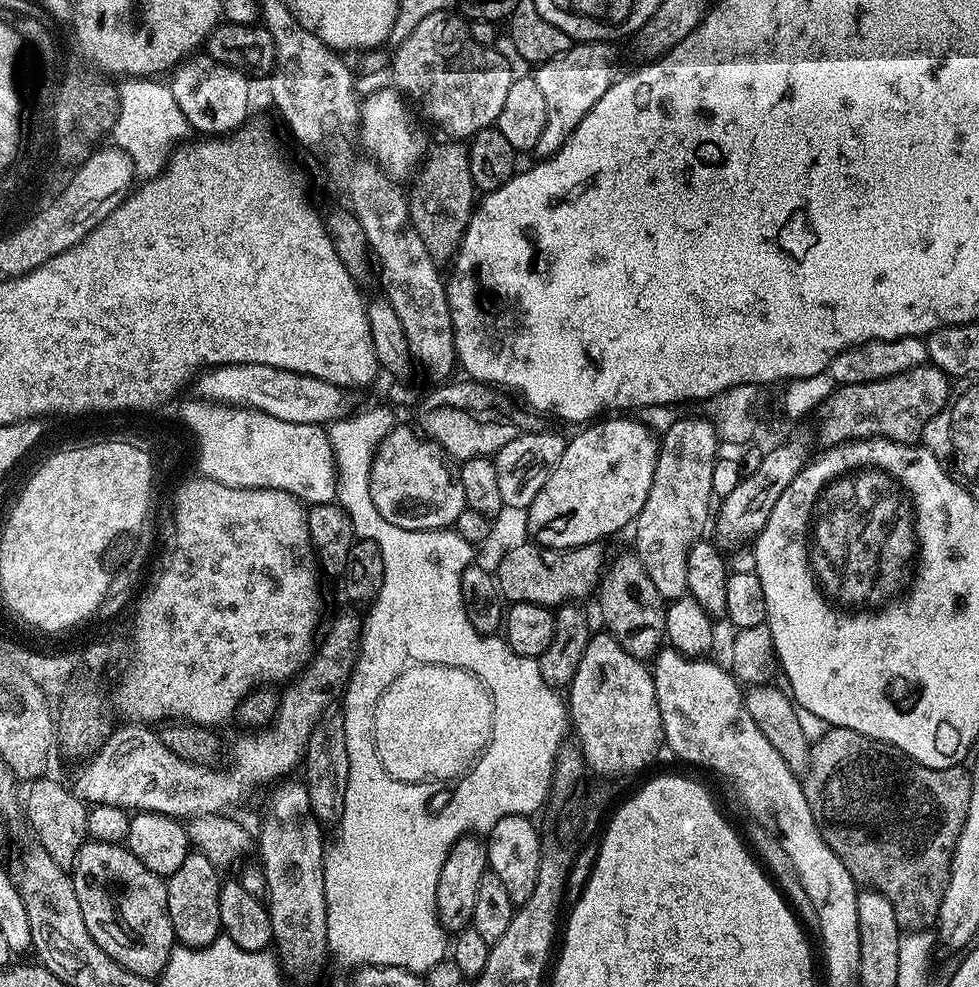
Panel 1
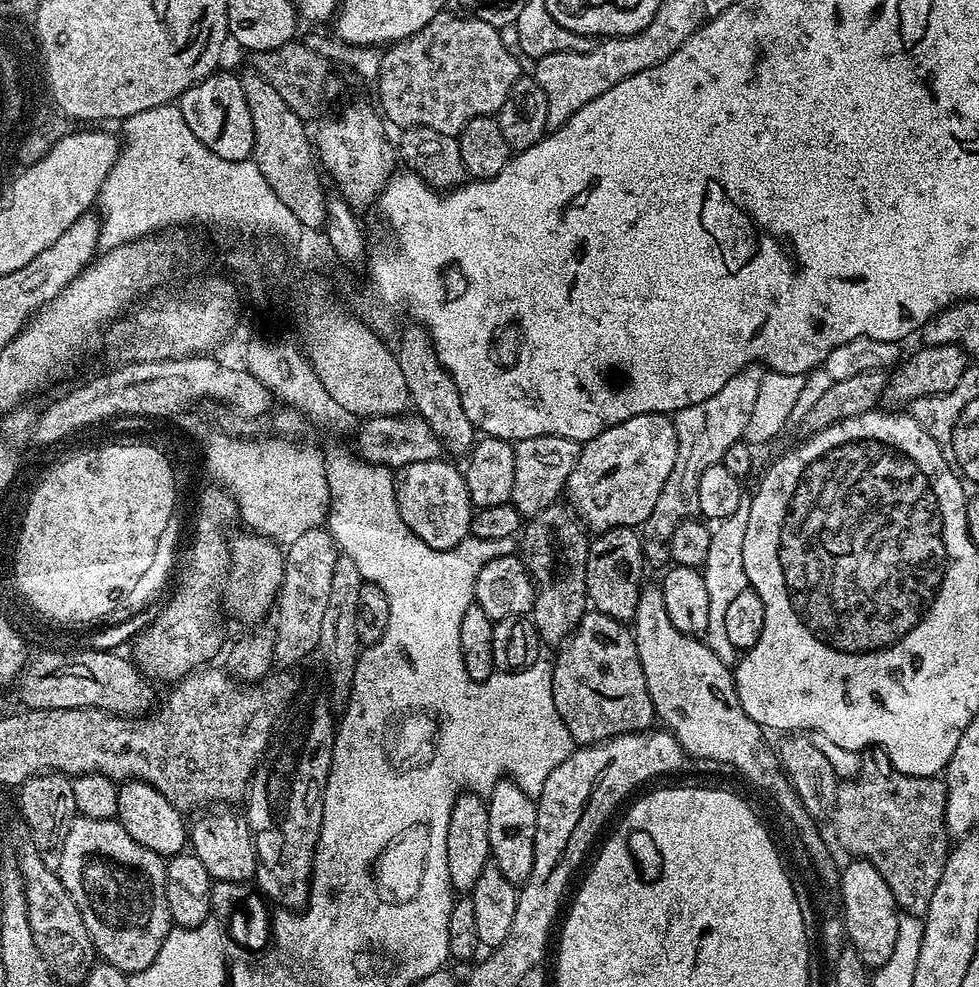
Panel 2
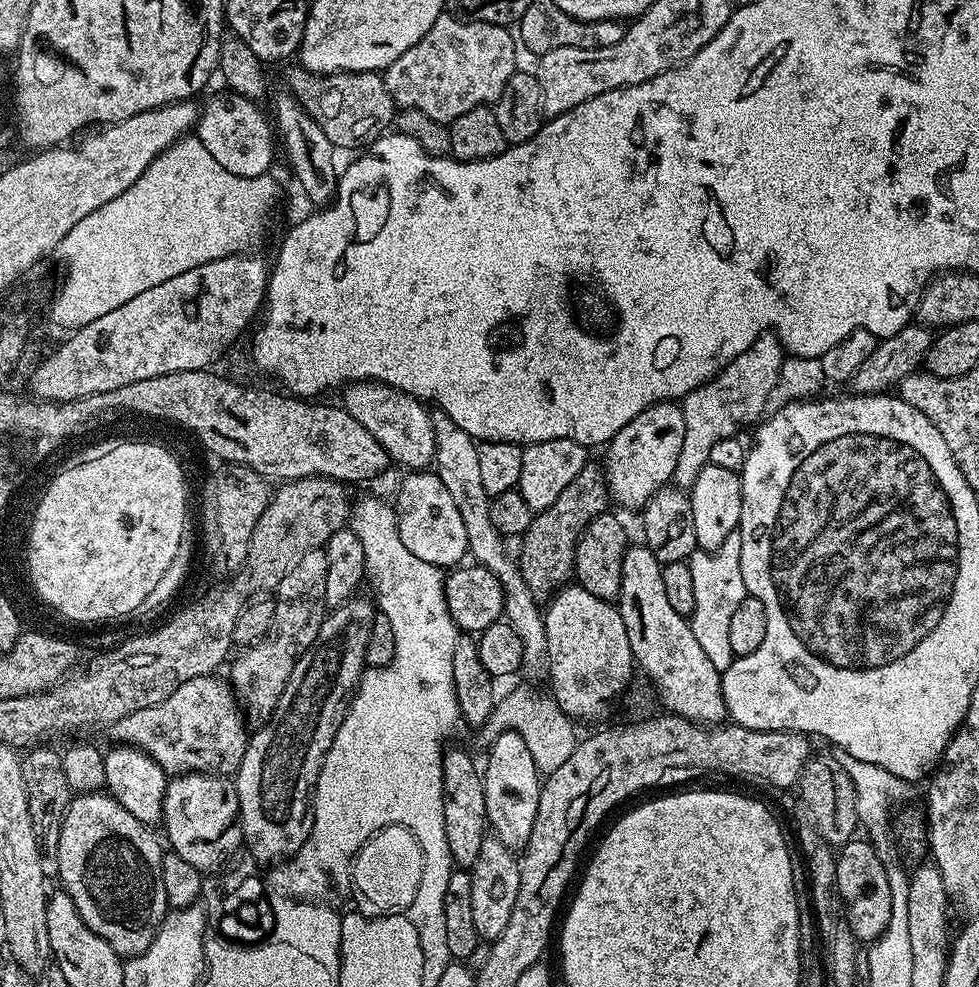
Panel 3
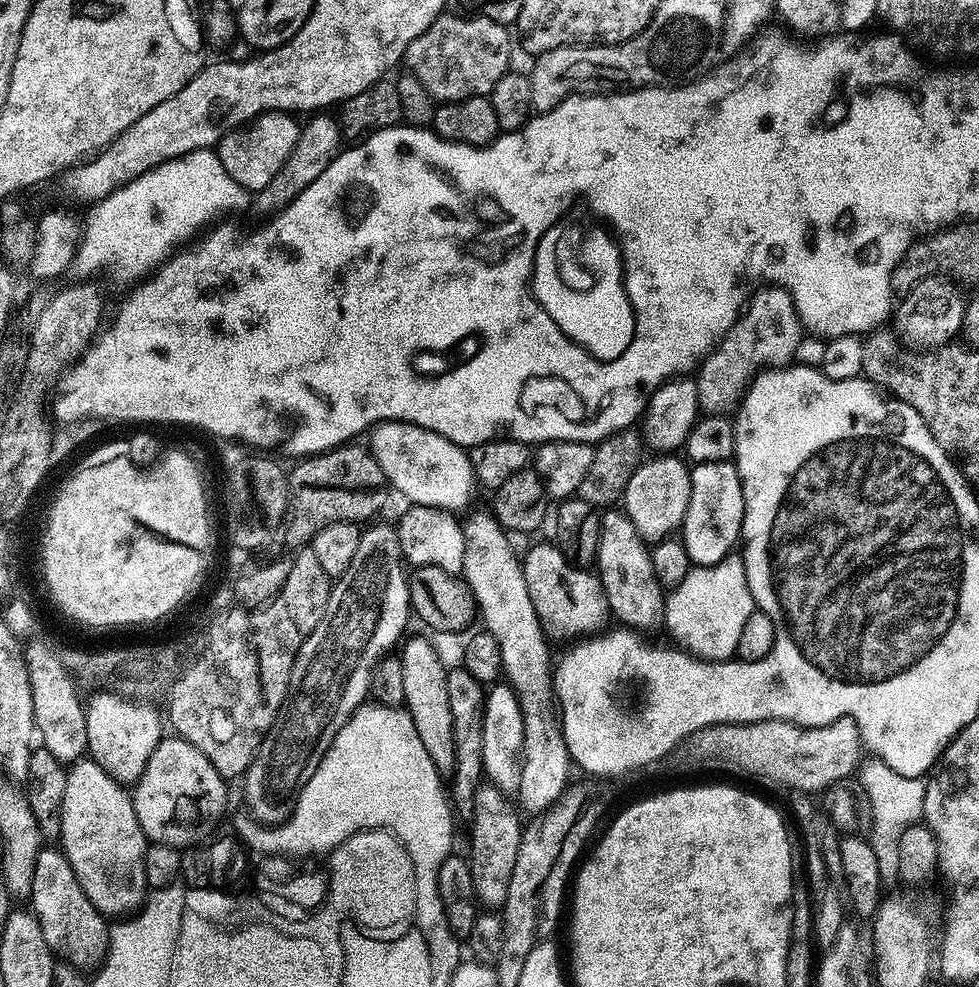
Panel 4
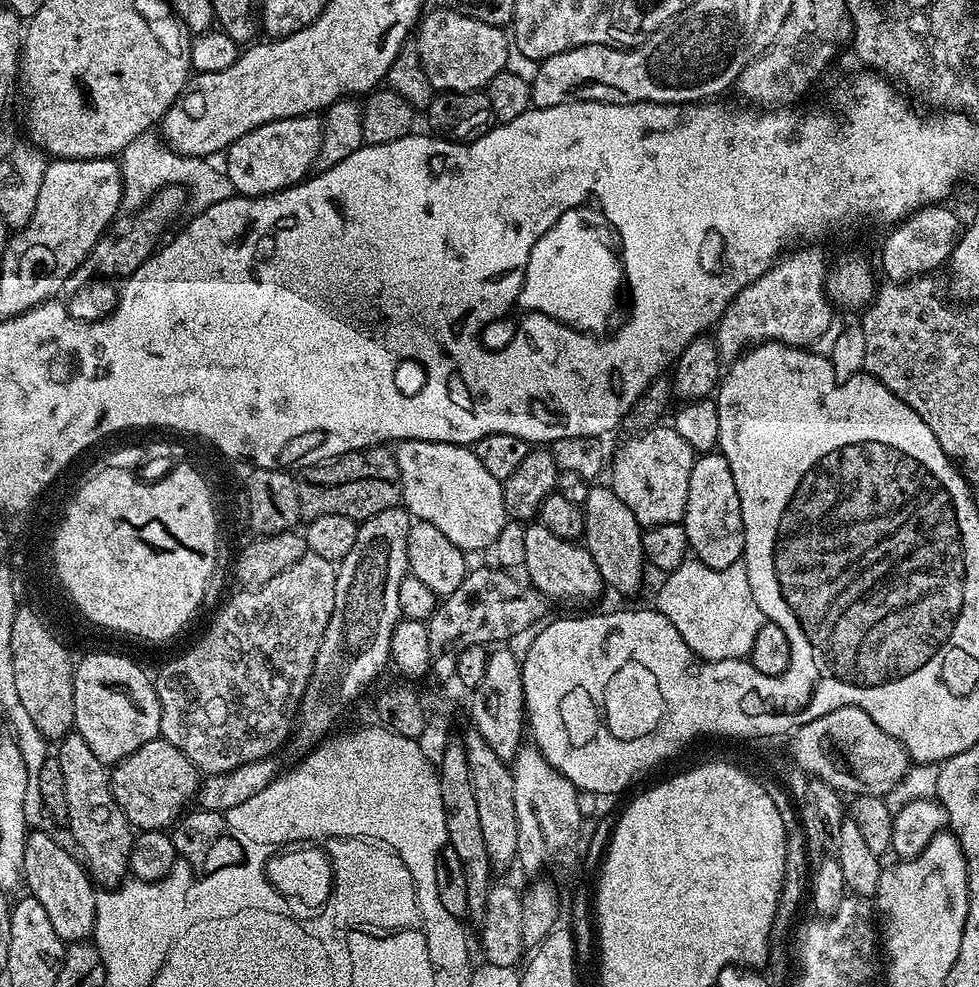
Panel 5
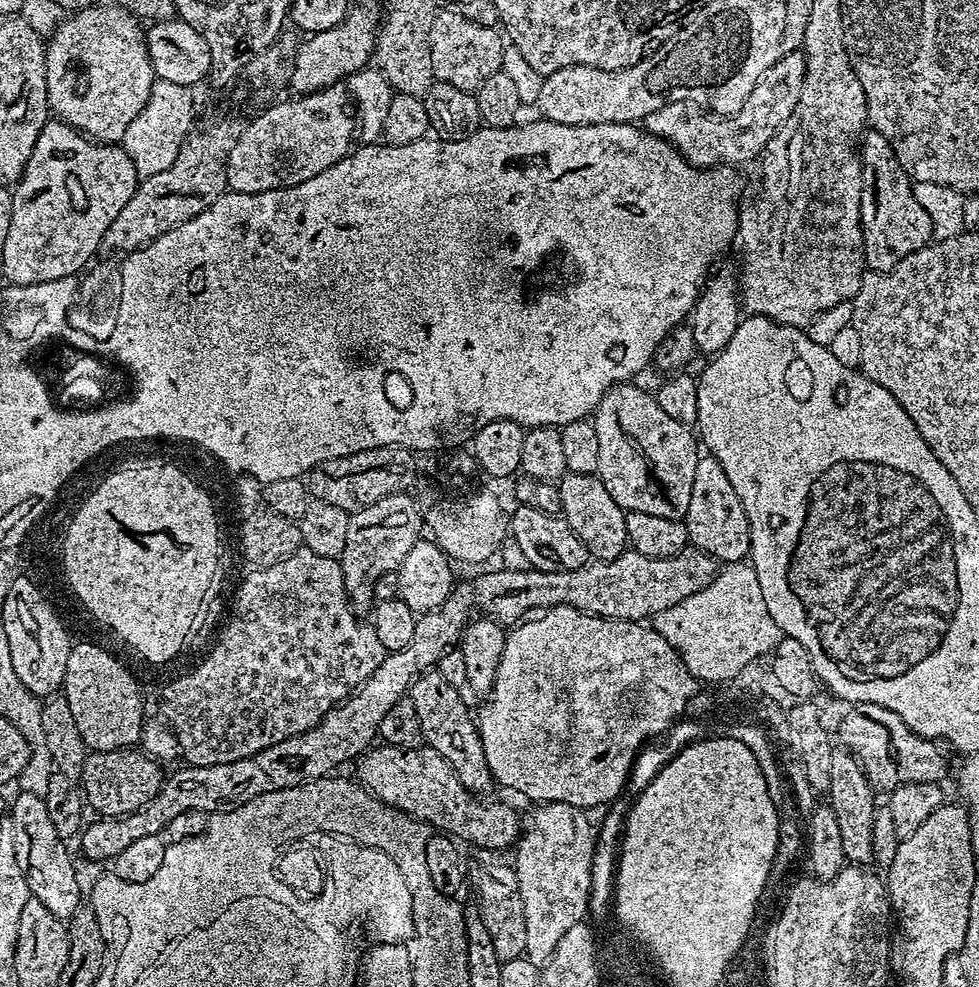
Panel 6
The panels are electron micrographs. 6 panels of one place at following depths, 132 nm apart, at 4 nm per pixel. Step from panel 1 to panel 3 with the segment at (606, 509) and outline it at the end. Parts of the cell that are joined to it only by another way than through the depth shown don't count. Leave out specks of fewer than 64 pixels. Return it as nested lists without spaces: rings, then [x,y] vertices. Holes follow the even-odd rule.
[[[676,402],[652,404],[622,426],[622,430],[618,430],[618,434],[608,441],[608,453],[602,459],[609,497],[624,508],[643,509],[654,493],[671,481],[684,434],[682,407]]]

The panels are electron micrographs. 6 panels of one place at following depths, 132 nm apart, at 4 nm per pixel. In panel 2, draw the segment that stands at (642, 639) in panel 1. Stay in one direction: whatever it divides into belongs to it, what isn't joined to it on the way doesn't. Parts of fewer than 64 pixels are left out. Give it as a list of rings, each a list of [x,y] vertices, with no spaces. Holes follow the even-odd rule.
[[[635,527],[611,528],[589,543],[586,558],[586,590],[591,607],[621,622],[631,622],[638,610],[640,590],[645,583],[644,546]]]

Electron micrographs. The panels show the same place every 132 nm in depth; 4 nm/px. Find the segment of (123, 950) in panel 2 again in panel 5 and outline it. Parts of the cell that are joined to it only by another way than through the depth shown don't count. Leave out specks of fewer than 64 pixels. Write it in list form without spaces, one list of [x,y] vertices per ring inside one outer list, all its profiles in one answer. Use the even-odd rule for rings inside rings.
[[[74,730],[59,741],[57,748],[60,749],[55,749],[54,759],[62,766],[62,779],[66,782],[66,827],[76,839],[79,855],[93,881],[100,886],[119,885],[129,875],[134,829],[114,798],[109,769],[86,746],[86,738]]]

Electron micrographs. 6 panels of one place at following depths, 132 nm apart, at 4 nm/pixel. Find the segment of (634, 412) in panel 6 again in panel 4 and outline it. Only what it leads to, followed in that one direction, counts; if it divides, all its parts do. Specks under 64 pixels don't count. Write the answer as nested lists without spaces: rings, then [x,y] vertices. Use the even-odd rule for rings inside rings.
[[[660,454],[654,460],[645,459],[640,467],[632,472],[630,482],[626,482],[622,511],[634,522],[645,544],[651,546],[667,540],[684,527],[686,506],[690,506],[690,486],[692,474],[689,465],[676,454]]]

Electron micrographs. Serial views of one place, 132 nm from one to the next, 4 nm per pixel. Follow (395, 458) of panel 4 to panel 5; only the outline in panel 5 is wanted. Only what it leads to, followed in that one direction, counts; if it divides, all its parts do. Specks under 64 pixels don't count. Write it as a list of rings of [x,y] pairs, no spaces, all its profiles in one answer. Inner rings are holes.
[[[401,440],[395,445],[394,455],[404,491],[403,503],[416,520],[425,520],[430,522],[430,526],[438,526],[438,530],[442,530],[442,534],[446,534],[446,538],[450,538],[450,542],[454,542],[454,546],[458,546],[465,554],[472,554],[479,548],[491,549],[509,519],[504,505],[504,485],[501,480],[494,478],[494,474],[490,474],[490,470],[486,470],[486,466],[482,466],[482,462],[478,462],[471,447],[446,442]]]

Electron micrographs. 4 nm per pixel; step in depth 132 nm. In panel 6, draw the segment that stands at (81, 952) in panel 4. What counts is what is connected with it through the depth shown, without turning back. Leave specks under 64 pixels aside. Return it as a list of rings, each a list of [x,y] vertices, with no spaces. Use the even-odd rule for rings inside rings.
[[[21,791],[15,795],[10,817],[14,830],[14,854],[18,858],[18,866],[22,866],[26,874],[31,899],[42,902],[42,906],[46,906],[54,918],[67,922],[82,906],[80,880],[76,877],[76,868],[68,853],[69,845],[58,834],[58,830],[54,830],[54,821],[46,810],[44,797]]]

